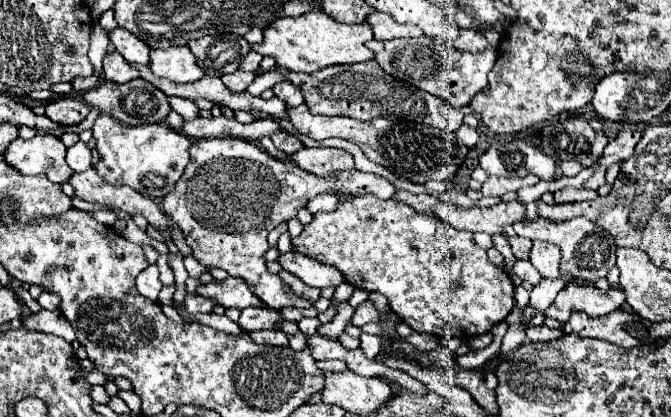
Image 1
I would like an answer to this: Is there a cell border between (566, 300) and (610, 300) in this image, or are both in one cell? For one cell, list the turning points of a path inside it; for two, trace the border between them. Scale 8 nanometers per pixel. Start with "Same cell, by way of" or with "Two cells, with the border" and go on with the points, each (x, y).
Same cell, by way of (588, 298)

